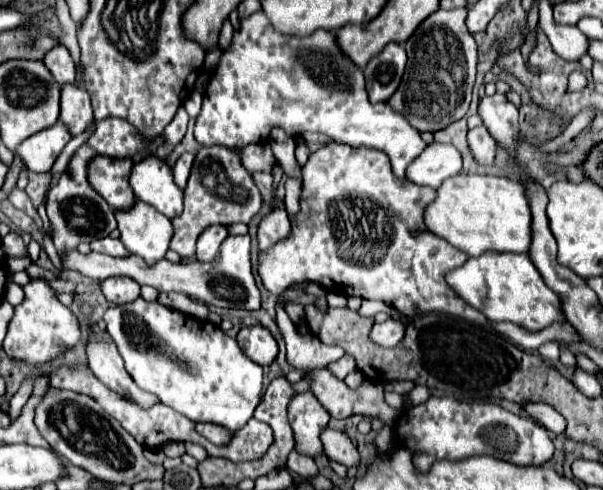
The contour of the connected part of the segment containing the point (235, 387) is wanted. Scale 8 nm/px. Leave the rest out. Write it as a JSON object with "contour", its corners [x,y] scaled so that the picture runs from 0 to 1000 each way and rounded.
{"contour":[[[235,606],[206,622],[186,622],[172,639],[172,655],[222,782],[259,806],[272,827],[308,847],[322,863],[355,863],[378,880],[401,876],[421,847],[421,835],[434,814],[434,749],[415,737],[391,692],[375,684],[352,655],[332,655],[265,618],[239,614]]]}

